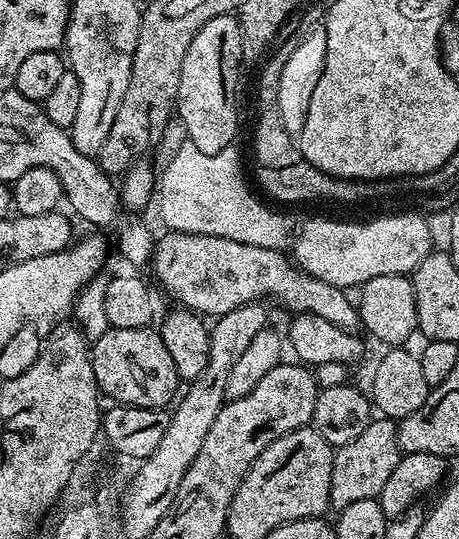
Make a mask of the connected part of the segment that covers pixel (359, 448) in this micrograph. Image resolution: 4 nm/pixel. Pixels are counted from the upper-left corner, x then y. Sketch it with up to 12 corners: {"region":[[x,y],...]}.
{"region":[[373,417],[333,453],[333,511],[379,499],[402,457],[393,419]]}

